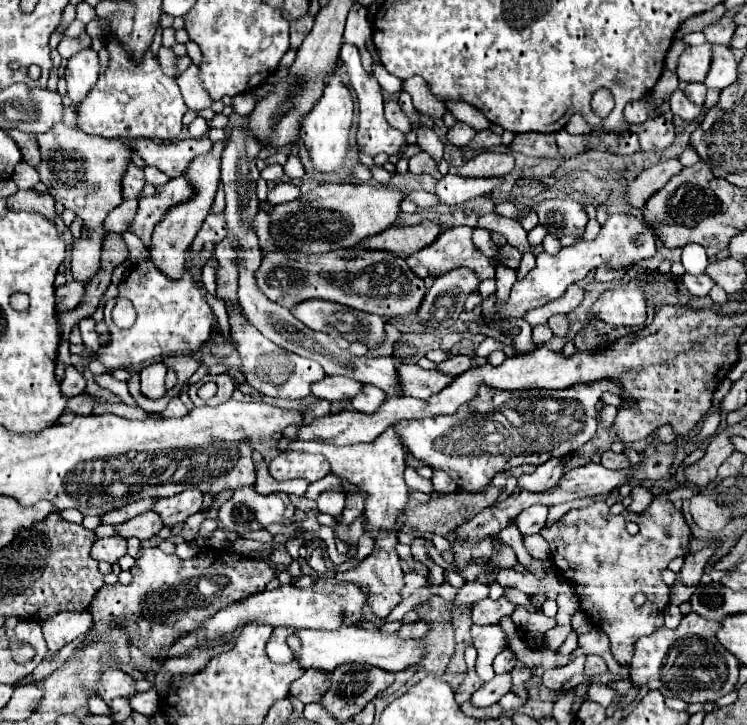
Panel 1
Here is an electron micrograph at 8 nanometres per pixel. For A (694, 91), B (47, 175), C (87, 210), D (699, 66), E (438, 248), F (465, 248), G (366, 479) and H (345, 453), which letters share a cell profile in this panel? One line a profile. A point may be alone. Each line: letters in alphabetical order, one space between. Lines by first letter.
A
B C
D
E F
G H

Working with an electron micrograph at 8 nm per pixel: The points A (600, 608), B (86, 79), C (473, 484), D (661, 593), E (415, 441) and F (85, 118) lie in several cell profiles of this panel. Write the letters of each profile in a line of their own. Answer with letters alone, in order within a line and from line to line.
A D
B
C E
F

